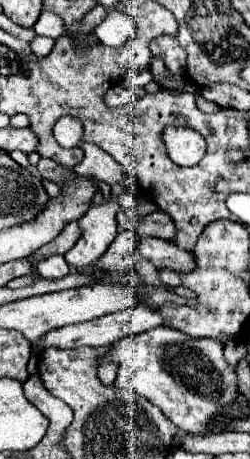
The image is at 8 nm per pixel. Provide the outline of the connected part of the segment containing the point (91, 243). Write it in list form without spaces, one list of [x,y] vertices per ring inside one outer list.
[[[110,197],[106,201],[106,205],[100,207],[90,207],[80,219],[80,227],[82,227],[82,237],[78,239],[78,243],[64,255],[66,263],[76,267],[76,269],[84,269],[90,267],[96,259],[100,259],[106,249],[114,243],[116,235],[118,235],[118,223],[116,223],[116,213],[120,211],[120,203],[118,197]]]

